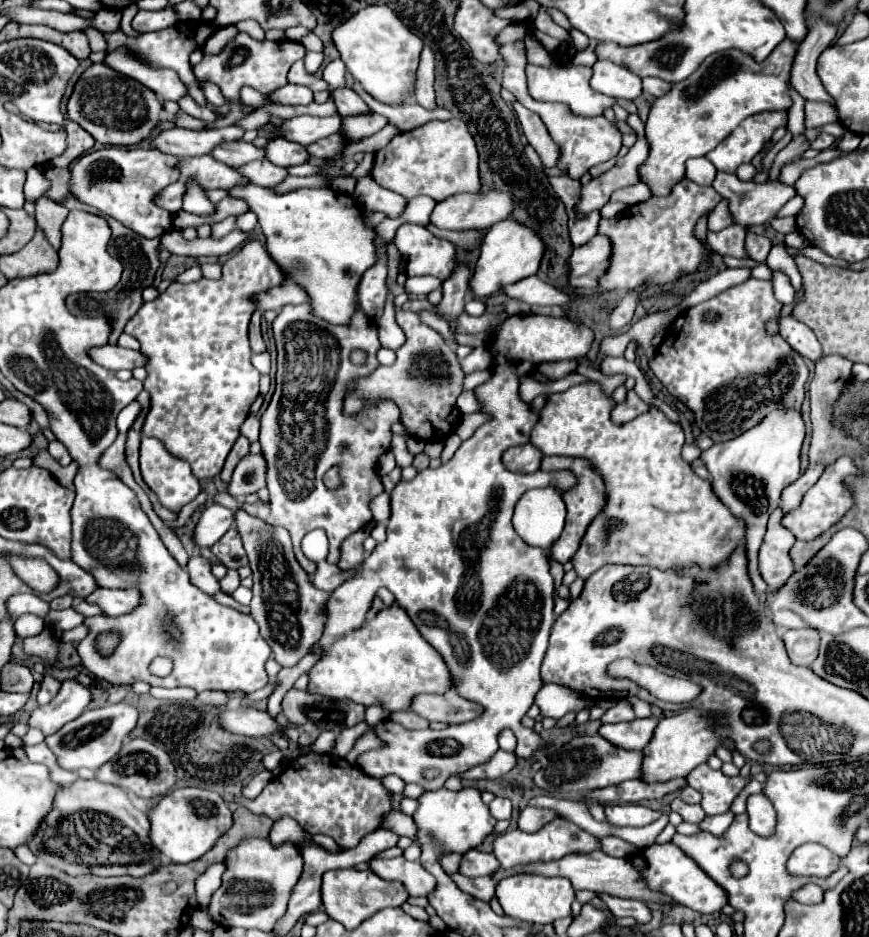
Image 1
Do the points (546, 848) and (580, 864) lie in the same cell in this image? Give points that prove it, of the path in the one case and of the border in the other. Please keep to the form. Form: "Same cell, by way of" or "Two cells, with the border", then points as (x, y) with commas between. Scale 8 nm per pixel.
Two cells, with the border (500, 868), (506, 869), (520, 864), (532, 862), (553, 862), (554, 860), (564, 858), (564, 856), (568, 854), (589, 854), (591, 851), (600, 850)

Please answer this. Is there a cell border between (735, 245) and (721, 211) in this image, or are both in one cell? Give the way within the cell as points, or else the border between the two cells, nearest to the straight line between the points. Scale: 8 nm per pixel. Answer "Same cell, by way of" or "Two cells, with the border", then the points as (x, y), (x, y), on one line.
Two cells, with the border (708, 232), (719, 233), (719, 231), (722, 231), (723, 229), (726, 229), (727, 227), (731, 227), (731, 225), (736, 224)

